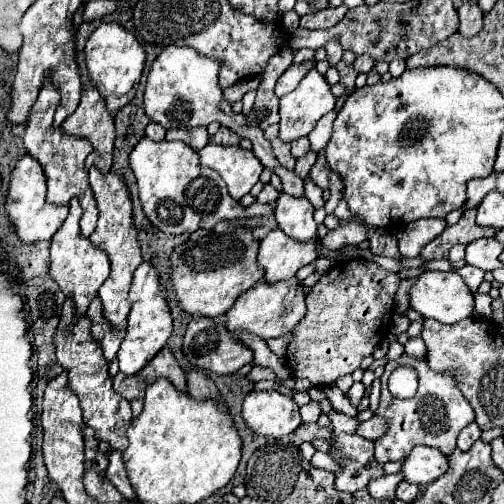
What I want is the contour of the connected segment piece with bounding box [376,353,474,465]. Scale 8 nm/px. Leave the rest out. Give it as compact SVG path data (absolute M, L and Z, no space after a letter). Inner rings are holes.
M402 353L398 359L388 361L382 373L382 393L380 393L380 405L376 415L384 417L388 421L388 433L376 441L376 461L378 463L388 463L388 461L400 461L408 457L408 453L416 445L426 445L426 447L436 447L444 455L452 455L456 449L456 437L458 433L474 421L474 409L468 403L468 399L460 393L456 387L452 371L442 371L436 373L428 367L426 359L414 359L406 353ZM398 365L412 365L418 371L420 385L418 391L412 399L396 399L388 391L388 375L398 367Z

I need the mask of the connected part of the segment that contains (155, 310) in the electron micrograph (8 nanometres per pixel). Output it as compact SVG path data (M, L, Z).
M140 263L138 269L134 271L132 287L130 287L130 315L128 315L128 327L126 327L126 337L118 349L118 359L120 359L120 371L124 375L136 375L168 341L172 333L172 315L168 309L168 299L166 291L160 285L158 271L150 263Z

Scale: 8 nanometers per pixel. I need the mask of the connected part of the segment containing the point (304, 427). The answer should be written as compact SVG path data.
M302 423L298 429L296 429L296 435L302 439L302 441L312 441L316 437L324 437L324 439L330 439L332 437L332 431L328 427L320 427L318 423Z

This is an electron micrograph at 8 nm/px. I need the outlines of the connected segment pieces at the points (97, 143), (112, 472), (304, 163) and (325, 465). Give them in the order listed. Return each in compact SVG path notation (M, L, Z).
M90 87L82 93L78 109L66 117L62 131L90 139L93 151L86 159L86 169L96 165L100 171L108 171L112 167L112 151L116 139L114 117L108 113L96 87Z
M112 451L110 453L110 465L106 469L106 477L108 481L112 481L112 485L128 499L128 501L136 501L136 493L132 493L132 487L128 485L128 475L122 463L122 453Z
M310 149L310 151L306 153L306 157L300 157L300 159L298 159L298 163L296 163L296 169L294 169L294 171L304 179L304 177L310 173L312 165L316 163L316 157L318 157L318 153Z
M316 451L312 461L310 461L314 467L320 467L320 469L326 469L326 471L336 471L336 463L332 461L332 457L328 453L322 453L322 451Z

